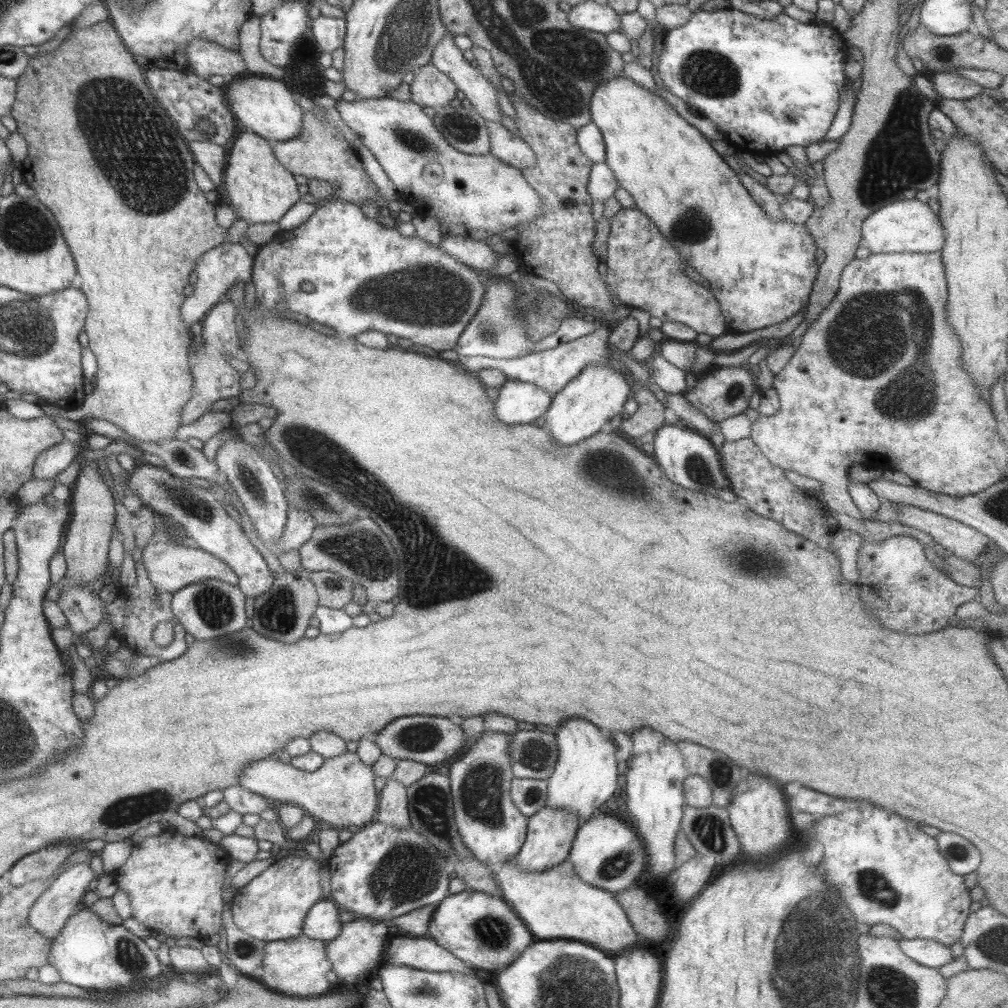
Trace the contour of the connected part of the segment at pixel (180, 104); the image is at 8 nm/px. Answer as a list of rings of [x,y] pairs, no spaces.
[[[144,63],[145,77],[151,94],[166,110],[176,124],[180,135],[188,140],[214,142],[225,146],[234,137],[235,115],[228,107],[224,87],[213,86],[208,80],[197,76],[191,70],[180,72],[176,69],[163,69],[150,63]]]

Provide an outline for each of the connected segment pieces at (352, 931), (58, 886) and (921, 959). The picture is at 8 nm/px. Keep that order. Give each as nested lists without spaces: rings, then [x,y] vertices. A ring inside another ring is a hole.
[[[362,917],[343,923],[340,936],[328,942],[326,947],[328,960],[332,963],[332,971],[336,972],[340,980],[348,984],[356,984],[362,976],[366,976],[370,970],[376,970],[380,962],[384,962],[392,935],[384,932],[382,924],[362,920]]]
[[[88,862],[70,866],[68,870],[64,870],[30,907],[28,915],[30,926],[33,926],[42,936],[52,940],[55,939],[62,932],[66,921],[75,912],[75,908],[83,902],[84,894],[89,890],[88,884],[95,878],[95,872]]]
[[[901,939],[900,946],[903,953],[922,966],[938,969],[955,960],[951,946],[946,946],[937,940]]]

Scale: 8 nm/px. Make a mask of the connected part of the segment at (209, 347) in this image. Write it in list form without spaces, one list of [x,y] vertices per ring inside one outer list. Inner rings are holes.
[[[224,295],[223,300],[215,304],[208,314],[203,318],[201,347],[194,346],[198,362],[191,368],[195,379],[195,389],[192,398],[184,405],[181,421],[184,425],[190,424],[198,419],[205,411],[211,409],[216,400],[239,396],[242,392],[240,388],[240,374],[226,360],[226,355],[232,355],[234,359],[242,355],[240,336],[236,324],[237,308],[234,303]]]

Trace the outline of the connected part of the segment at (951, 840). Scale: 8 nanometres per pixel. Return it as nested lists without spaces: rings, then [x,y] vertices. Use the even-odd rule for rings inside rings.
[[[941,832],[936,837],[939,851],[954,874],[966,876],[981,863],[981,852],[966,838],[955,833]]]

